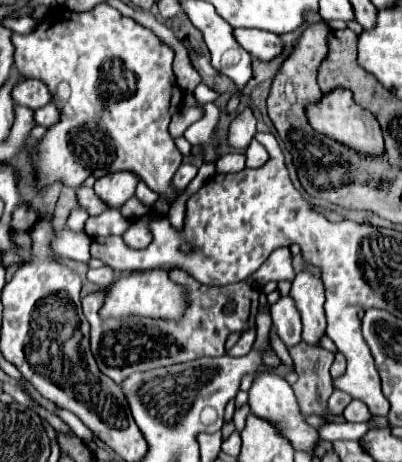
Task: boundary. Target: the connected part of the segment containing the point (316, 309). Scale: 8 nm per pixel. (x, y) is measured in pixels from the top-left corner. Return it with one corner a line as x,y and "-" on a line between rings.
302,270
292,282
290,296
296,302
296,308
302,316
302,340
308,344
318,344
320,336
326,330
324,318
324,284
320,276

